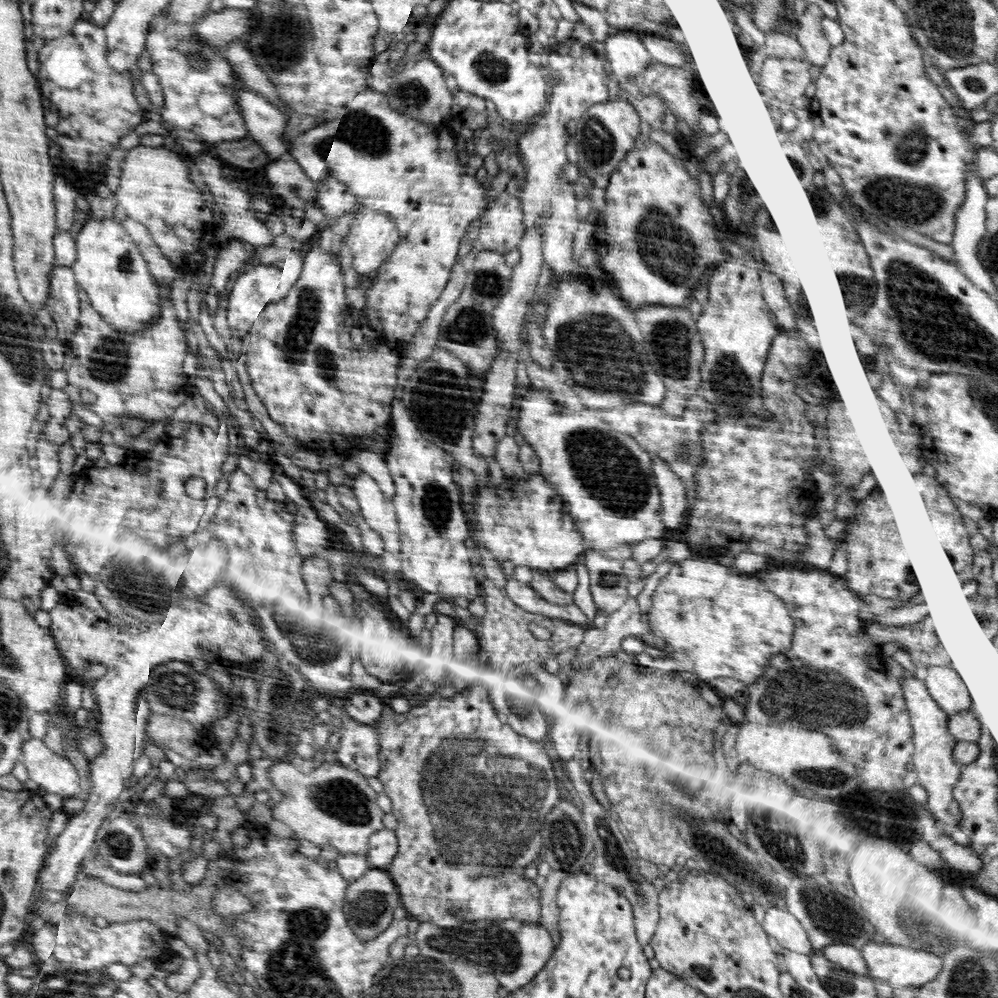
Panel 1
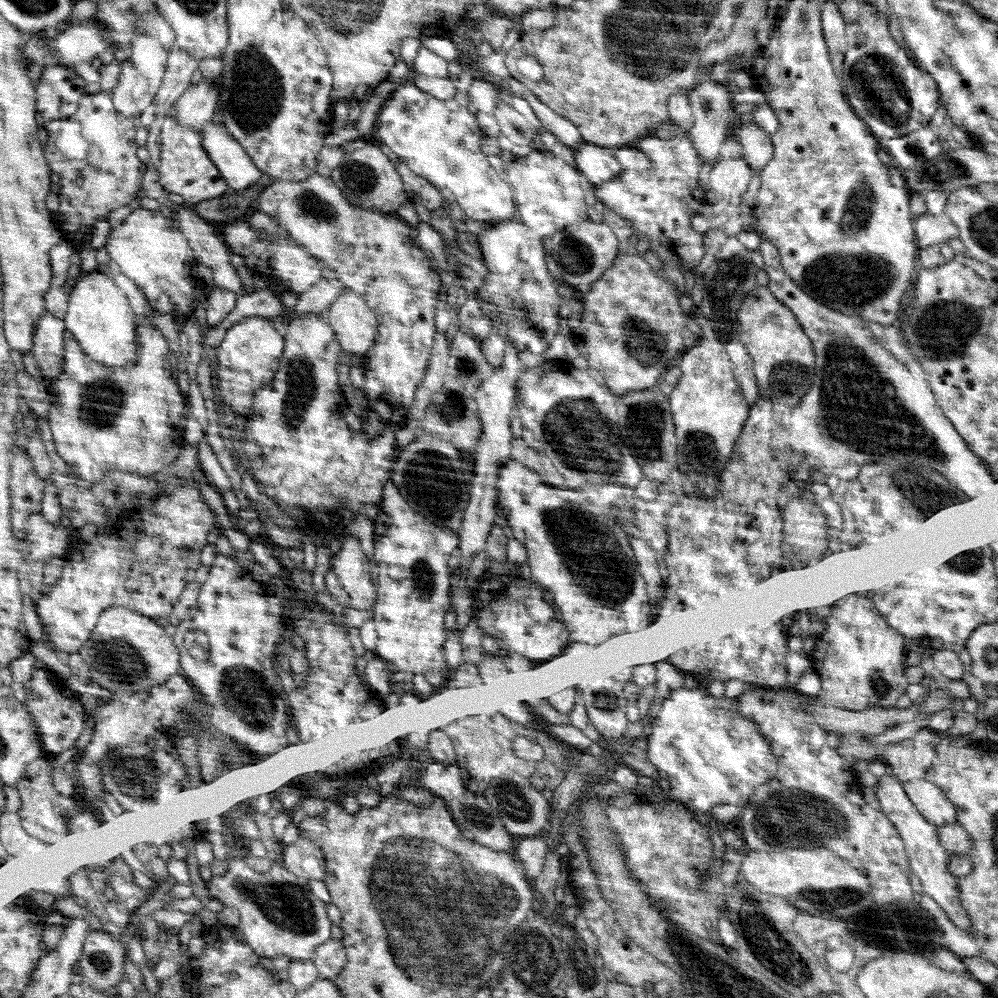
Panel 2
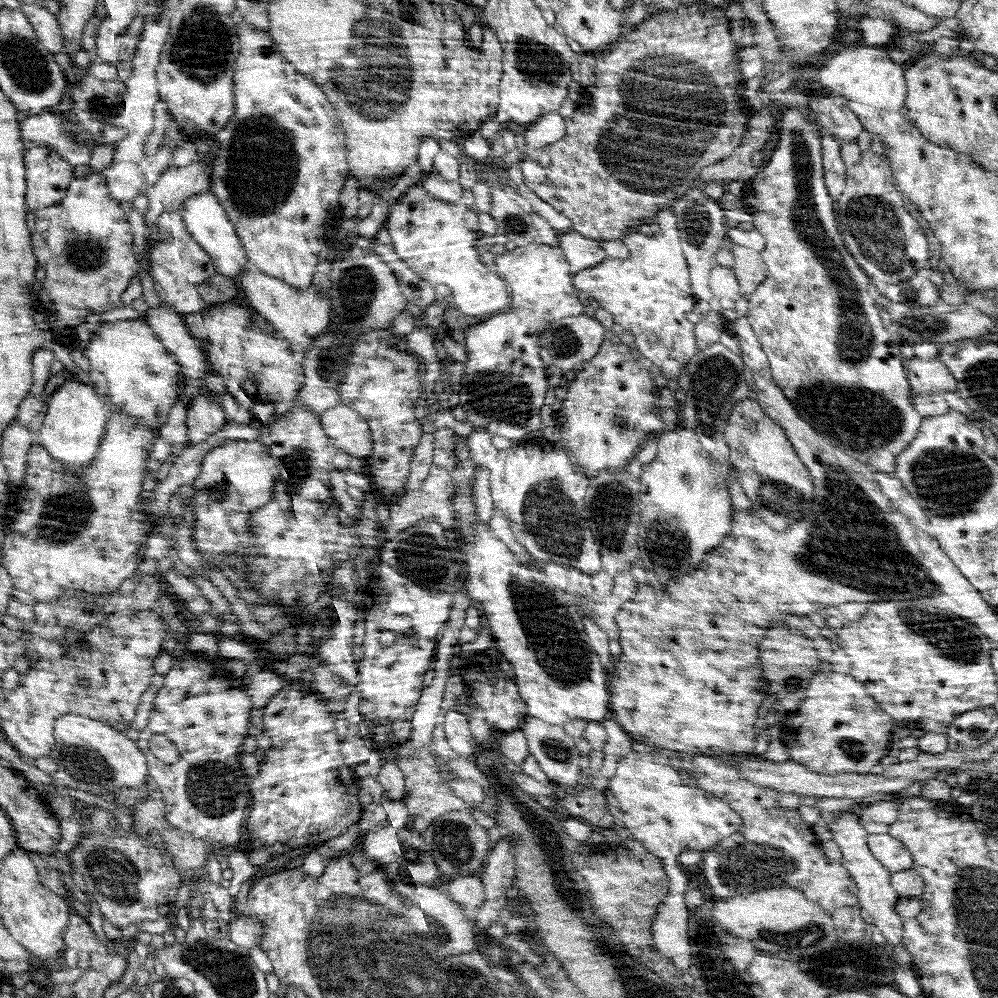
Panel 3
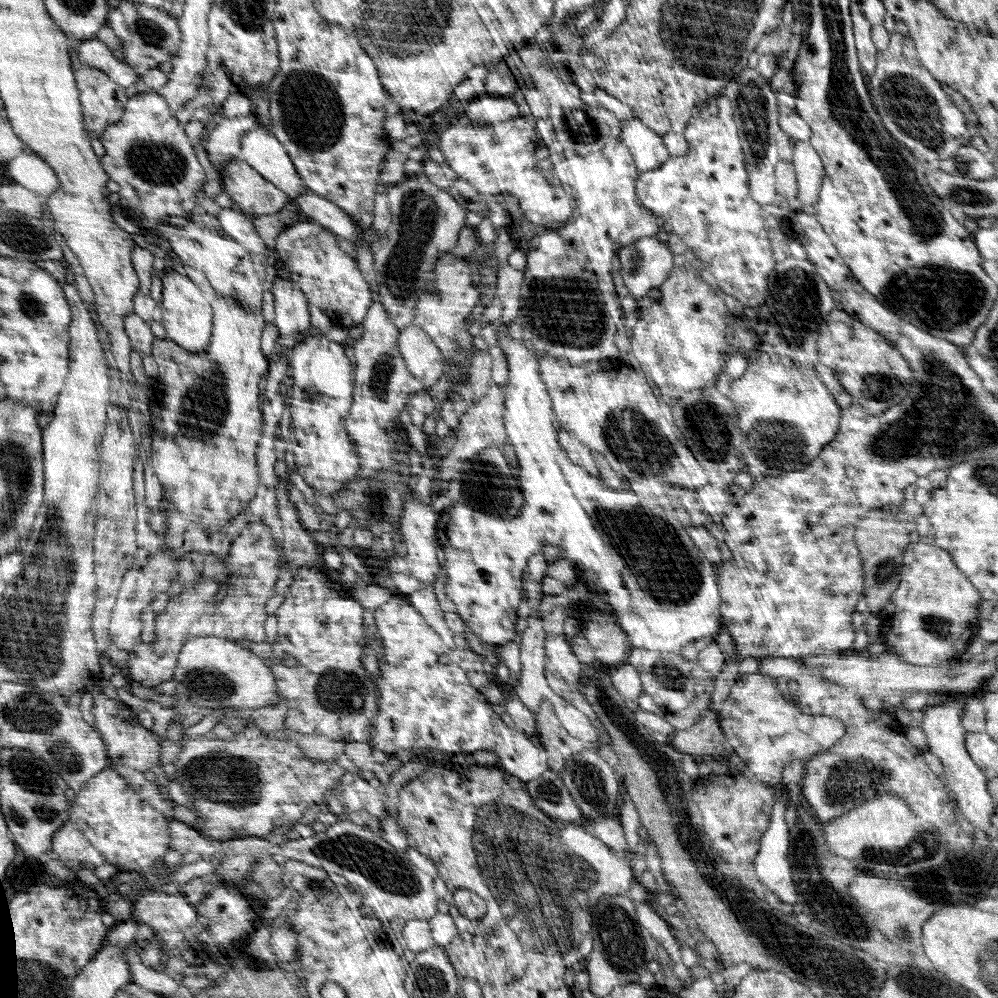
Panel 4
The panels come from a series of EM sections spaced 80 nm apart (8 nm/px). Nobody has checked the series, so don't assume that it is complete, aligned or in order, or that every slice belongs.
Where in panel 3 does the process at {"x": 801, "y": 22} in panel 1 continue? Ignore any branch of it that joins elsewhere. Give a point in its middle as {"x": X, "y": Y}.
{"x": 750, "y": 270}

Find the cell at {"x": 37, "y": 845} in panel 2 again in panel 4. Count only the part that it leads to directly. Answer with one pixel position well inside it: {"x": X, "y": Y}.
{"x": 69, "y": 843}

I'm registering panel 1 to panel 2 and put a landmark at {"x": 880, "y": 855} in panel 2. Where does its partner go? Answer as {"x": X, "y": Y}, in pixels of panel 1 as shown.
{"x": 881, "y": 740}

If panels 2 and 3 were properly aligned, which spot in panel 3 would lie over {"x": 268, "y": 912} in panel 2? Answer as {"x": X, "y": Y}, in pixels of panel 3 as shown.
{"x": 219, "y": 981}

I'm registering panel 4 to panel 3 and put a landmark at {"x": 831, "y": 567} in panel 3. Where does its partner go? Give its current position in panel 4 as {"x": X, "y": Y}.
{"x": 922, "y": 439}

